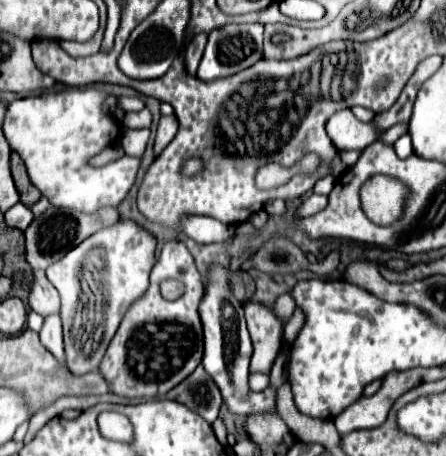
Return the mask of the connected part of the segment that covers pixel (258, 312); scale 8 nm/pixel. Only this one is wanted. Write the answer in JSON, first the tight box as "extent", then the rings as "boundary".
{"extent":[244,303,282,373],"boundary":[[[244,303],[248,333],[254,345],[250,373],[270,373],[272,363],[282,345],[282,323],[272,313],[272,307],[262,303]]]}

